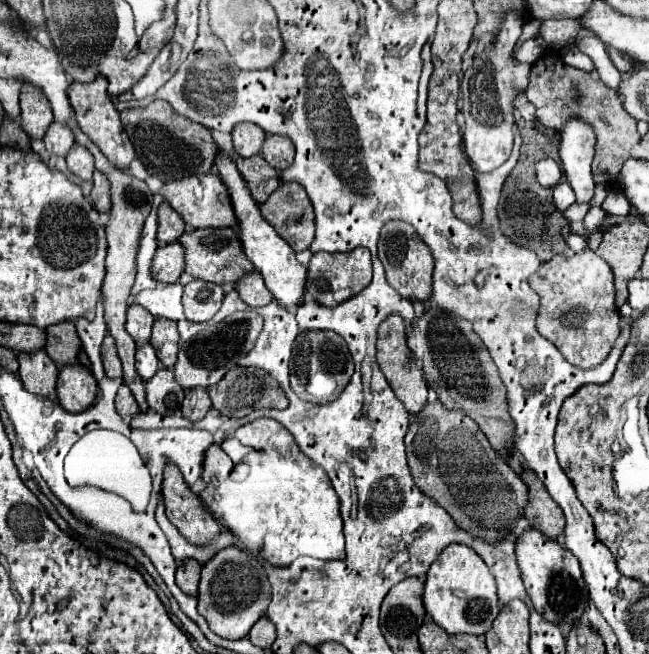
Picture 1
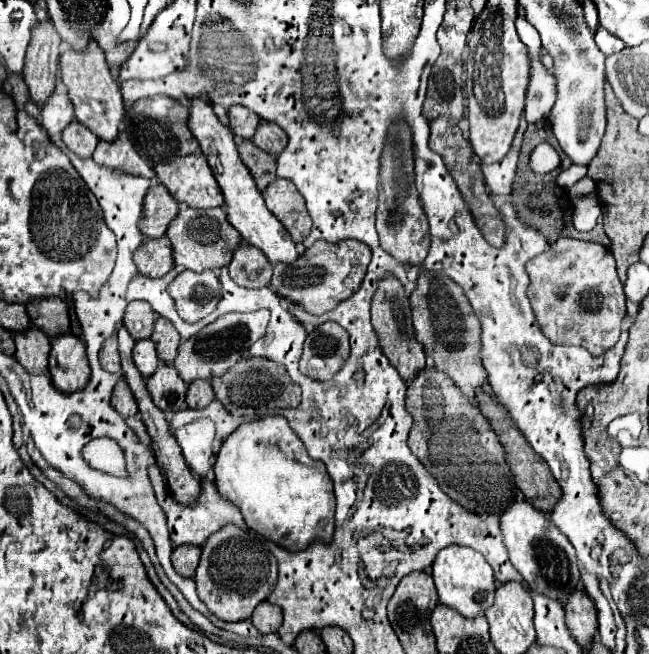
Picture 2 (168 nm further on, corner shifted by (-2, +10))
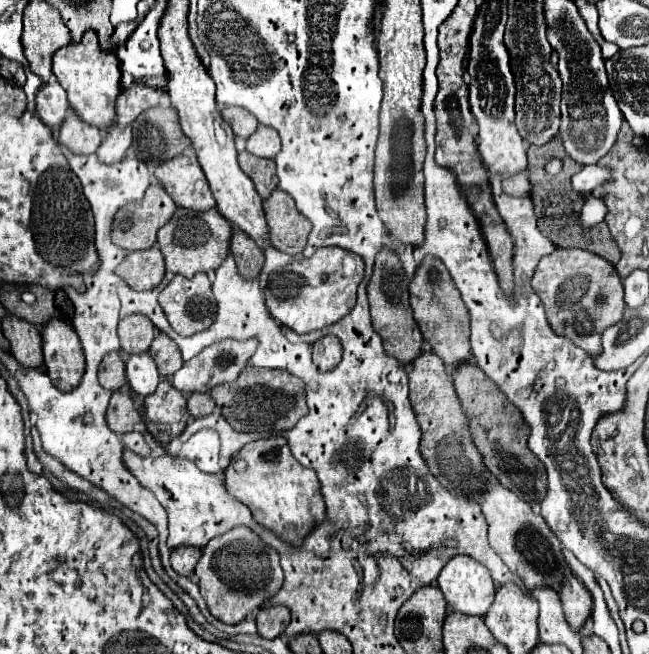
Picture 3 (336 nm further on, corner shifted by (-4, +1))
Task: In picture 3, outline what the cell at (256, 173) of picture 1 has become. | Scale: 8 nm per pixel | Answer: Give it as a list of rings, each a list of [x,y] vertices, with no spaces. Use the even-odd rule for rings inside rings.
[[[242,151],[238,155],[238,161],[242,171],[254,181],[256,191],[262,199],[266,199],[278,187],[274,159],[260,159],[256,155],[250,155],[248,151]]]

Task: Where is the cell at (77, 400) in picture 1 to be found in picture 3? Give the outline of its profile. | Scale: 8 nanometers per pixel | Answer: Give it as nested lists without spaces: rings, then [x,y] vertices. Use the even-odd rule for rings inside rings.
[[[52,317],[42,331],[42,351],[48,377],[62,391],[70,391],[80,383],[84,373],[84,353],[72,325]]]

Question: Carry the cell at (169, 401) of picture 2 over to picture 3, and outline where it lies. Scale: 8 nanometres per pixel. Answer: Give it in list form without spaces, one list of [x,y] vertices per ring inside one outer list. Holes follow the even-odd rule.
[[[162,381],[156,393],[144,399],[144,423],[160,445],[168,445],[188,423],[186,397],[168,381]]]

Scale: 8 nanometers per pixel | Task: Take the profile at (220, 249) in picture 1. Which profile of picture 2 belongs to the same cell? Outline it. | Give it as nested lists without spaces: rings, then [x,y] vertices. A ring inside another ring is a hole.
[[[182,208],[180,214],[176,216],[176,220],[168,226],[168,238],[172,242],[174,262],[178,266],[184,266],[184,268],[194,270],[194,272],[204,272],[204,270],[228,266],[234,250],[242,242],[242,236],[228,222],[226,212],[222,208],[212,208],[212,210]]]

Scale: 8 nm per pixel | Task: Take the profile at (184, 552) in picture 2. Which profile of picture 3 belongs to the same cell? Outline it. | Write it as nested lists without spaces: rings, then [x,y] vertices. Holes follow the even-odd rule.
[[[176,547],[172,549],[172,555],[170,555],[170,563],[174,571],[178,571],[180,575],[192,575],[198,559],[200,559],[198,547]]]

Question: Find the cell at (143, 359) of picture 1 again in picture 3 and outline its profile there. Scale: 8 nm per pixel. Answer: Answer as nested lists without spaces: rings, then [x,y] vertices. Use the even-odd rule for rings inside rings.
[[[148,353],[130,355],[130,359],[126,361],[126,381],[136,395],[152,395],[160,383],[154,359]]]

